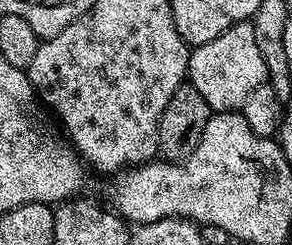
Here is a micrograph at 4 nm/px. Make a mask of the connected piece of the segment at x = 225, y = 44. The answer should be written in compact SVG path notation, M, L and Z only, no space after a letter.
M252 21L235 24L227 28L227 32L215 36L215 40L207 40L207 44L192 47L187 78L199 96L207 100L210 111L240 111L247 96L267 82L267 64L263 64L263 55L259 53Z

